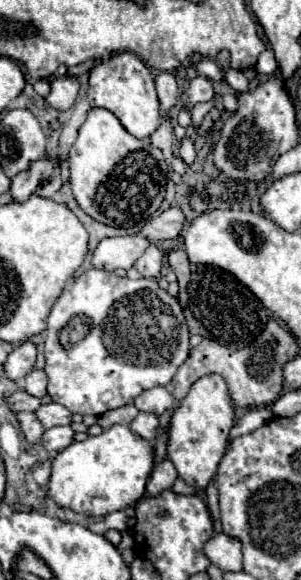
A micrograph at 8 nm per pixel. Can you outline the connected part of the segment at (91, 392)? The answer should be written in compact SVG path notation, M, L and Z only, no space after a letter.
M91 268L87 272L83 272L71 286L67 286L61 294L61 298L57 300L57 304L53 306L51 314L49 314L49 326L47 326L47 334L45 334L45 372L49 376L49 386L47 392L53 398L53 402L59 402L63 406L67 406L71 412L79 412L79 414L95 414L101 416L107 410L115 410L121 408L125 404L131 404L143 390L153 388L157 384L165 386L171 382L173 374L179 370L179 366L189 358L189 328L187 328L187 318L177 302L177 298L173 298L167 290L161 290L159 284L155 280L149 278L139 278L139 280L131 280L127 276L117 276L115 272L107 272L107 270L97 270Z

